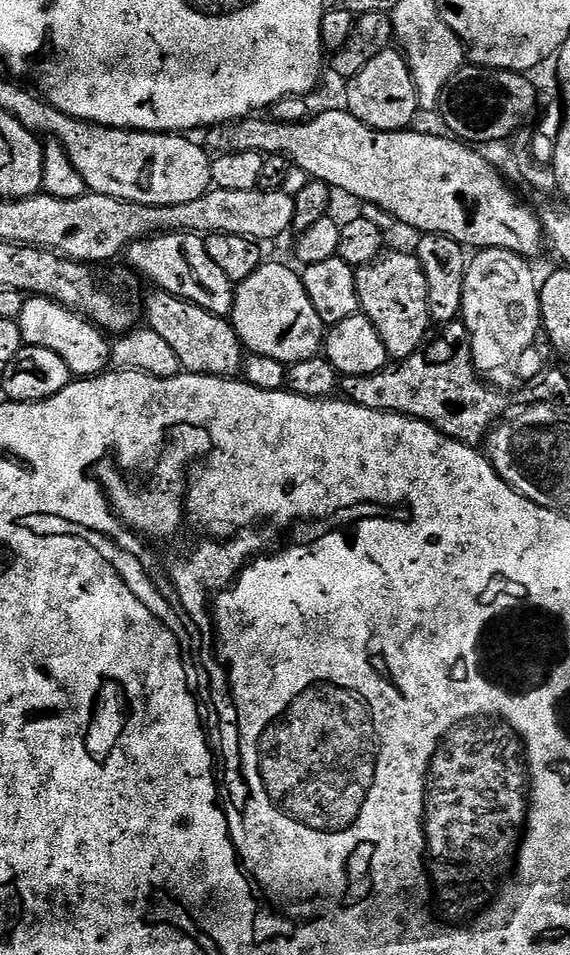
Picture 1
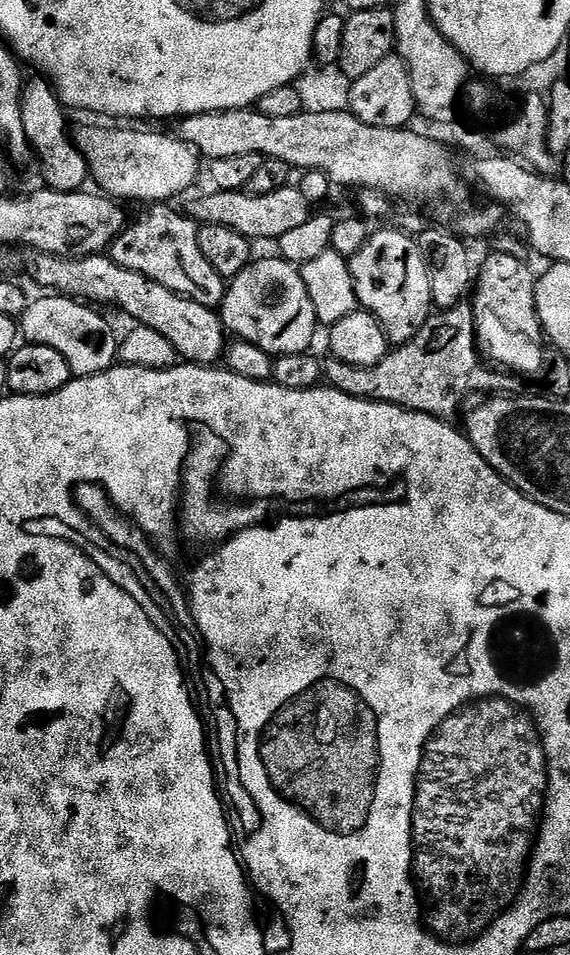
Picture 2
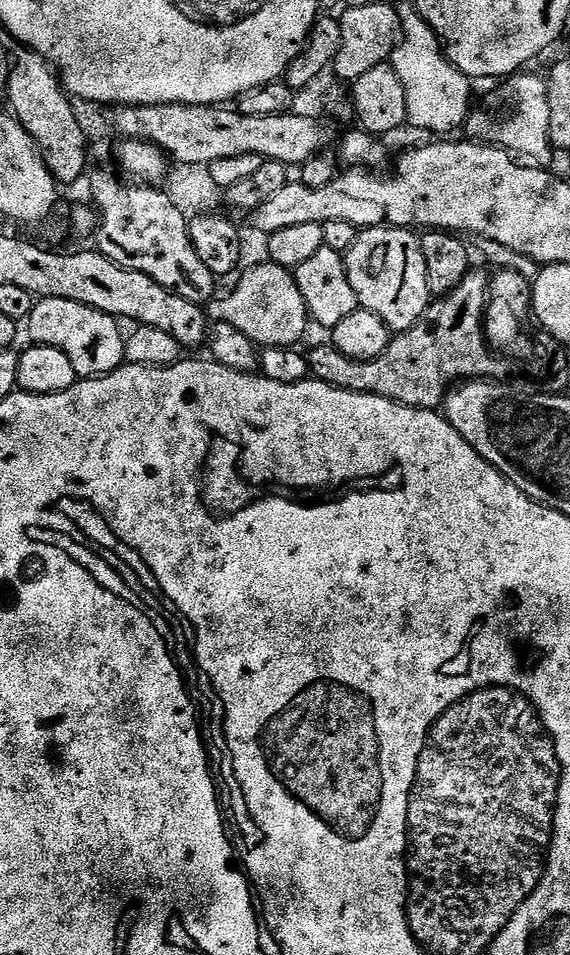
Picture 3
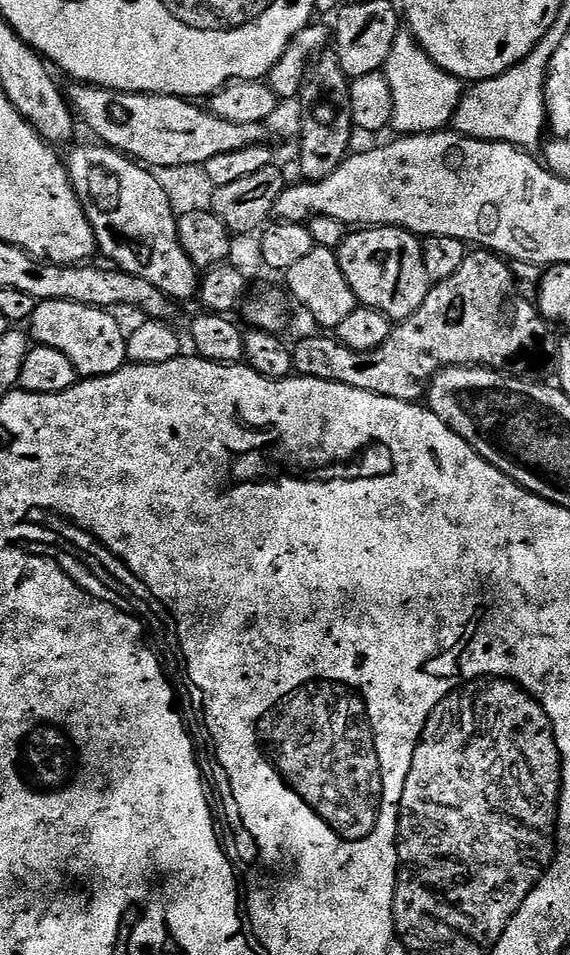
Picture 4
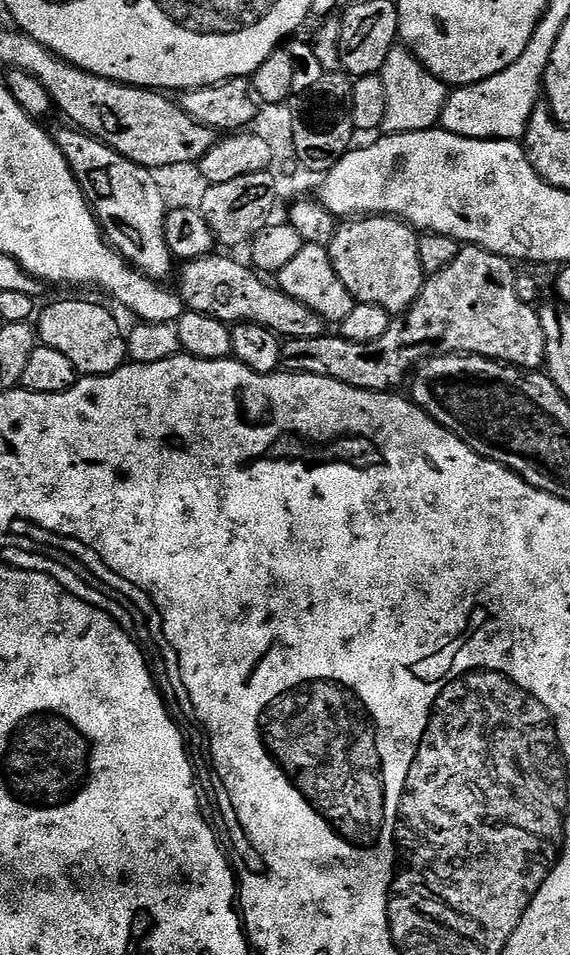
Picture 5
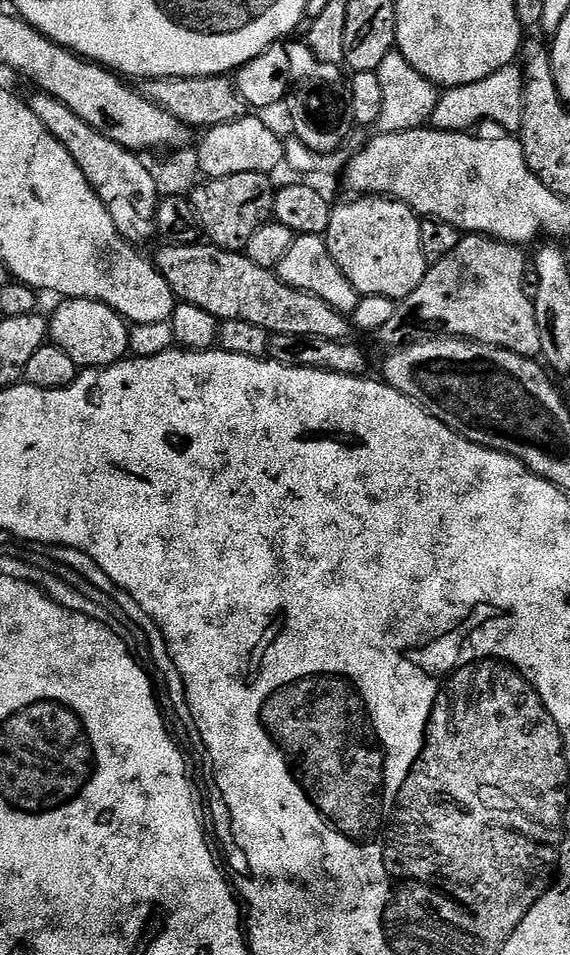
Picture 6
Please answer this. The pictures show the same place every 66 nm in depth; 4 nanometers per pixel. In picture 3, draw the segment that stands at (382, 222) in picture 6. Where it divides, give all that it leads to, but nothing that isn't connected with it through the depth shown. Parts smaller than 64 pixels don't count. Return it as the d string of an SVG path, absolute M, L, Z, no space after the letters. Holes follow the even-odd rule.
M365 228L343 253L346 274L360 307L378 314L389 332L405 332L428 308L430 293L420 236L407 228Z

